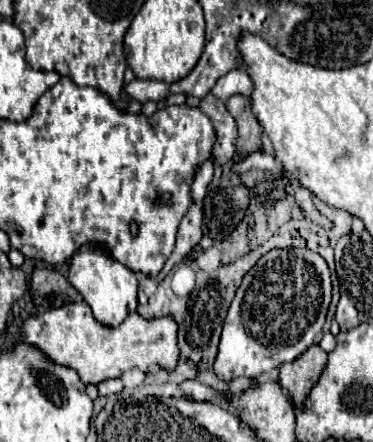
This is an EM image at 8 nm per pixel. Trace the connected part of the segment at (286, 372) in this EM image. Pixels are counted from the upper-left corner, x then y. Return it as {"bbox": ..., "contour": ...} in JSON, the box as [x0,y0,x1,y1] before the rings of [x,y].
{"bbox":[278,344,326,406],"contour":[[[312,344],[296,360],[284,362],[278,368],[280,370],[280,384],[288,392],[290,400],[296,406],[300,406],[304,402],[310,388],[316,384],[324,364],[326,364],[326,352],[318,344]]]}

